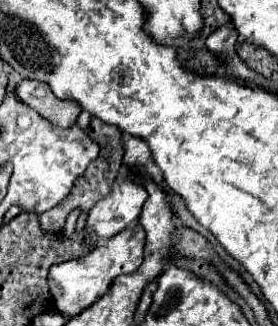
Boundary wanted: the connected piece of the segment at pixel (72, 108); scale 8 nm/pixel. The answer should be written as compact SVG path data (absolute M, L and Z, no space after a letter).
M36 79L20 81L16 91L20 91L20 99L24 99L24 103L28 103L34 111L40 111L40 115L46 115L46 119L58 127L70 127L82 111L78 103L54 97L50 87Z

